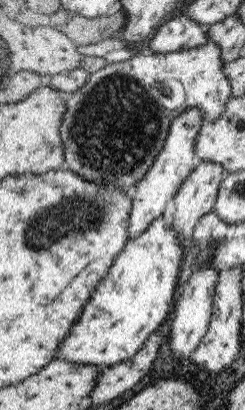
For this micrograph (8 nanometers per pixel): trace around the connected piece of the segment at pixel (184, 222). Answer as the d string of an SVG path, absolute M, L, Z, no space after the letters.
M201 162L196 164L173 199L175 210L171 228L182 246L191 244L197 222L212 211L219 185L226 176L221 165Z

